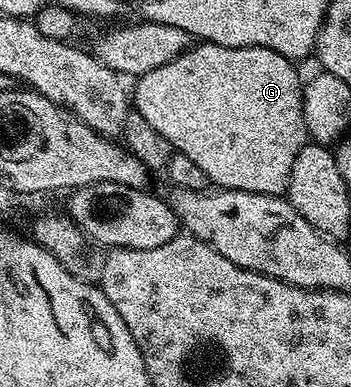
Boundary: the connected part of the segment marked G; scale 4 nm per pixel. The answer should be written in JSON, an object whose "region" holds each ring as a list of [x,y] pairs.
{"region":[[[200,42],[184,51],[170,64],[162,64],[162,68],[154,68],[150,72],[139,75],[135,79],[136,91],[133,89],[130,94],[134,103],[135,113],[140,114],[154,132],[158,132],[170,143],[173,151],[178,154],[190,156],[202,172],[206,172],[209,183],[213,187],[226,190],[241,190],[242,192],[254,192],[255,194],[283,195],[291,184],[290,172],[294,168],[294,160],[298,160],[298,152],[309,141],[307,130],[303,124],[303,89],[302,78],[296,75],[293,59],[282,56],[270,48],[261,46],[243,46],[242,48],[230,48],[229,46],[216,46],[212,42]]]}

